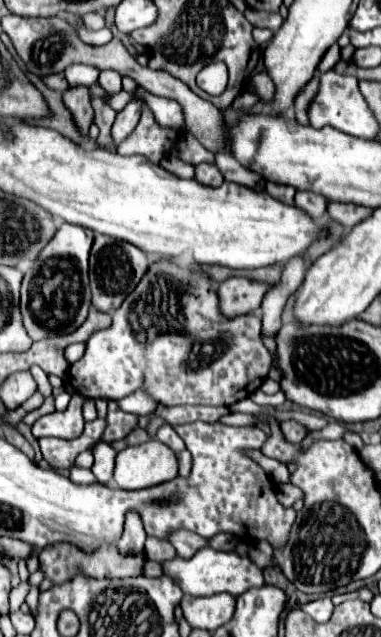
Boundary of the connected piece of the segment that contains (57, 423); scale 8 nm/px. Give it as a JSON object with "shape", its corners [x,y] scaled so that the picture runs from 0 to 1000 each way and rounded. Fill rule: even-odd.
{"shape":[[[194,615],[178,641],[168,647],[136,647],[100,656],[84,669],[84,681],[94,688],[110,684],[147,684],[147,688],[199,688],[220,675],[220,653],[215,653],[220,625]]]}

